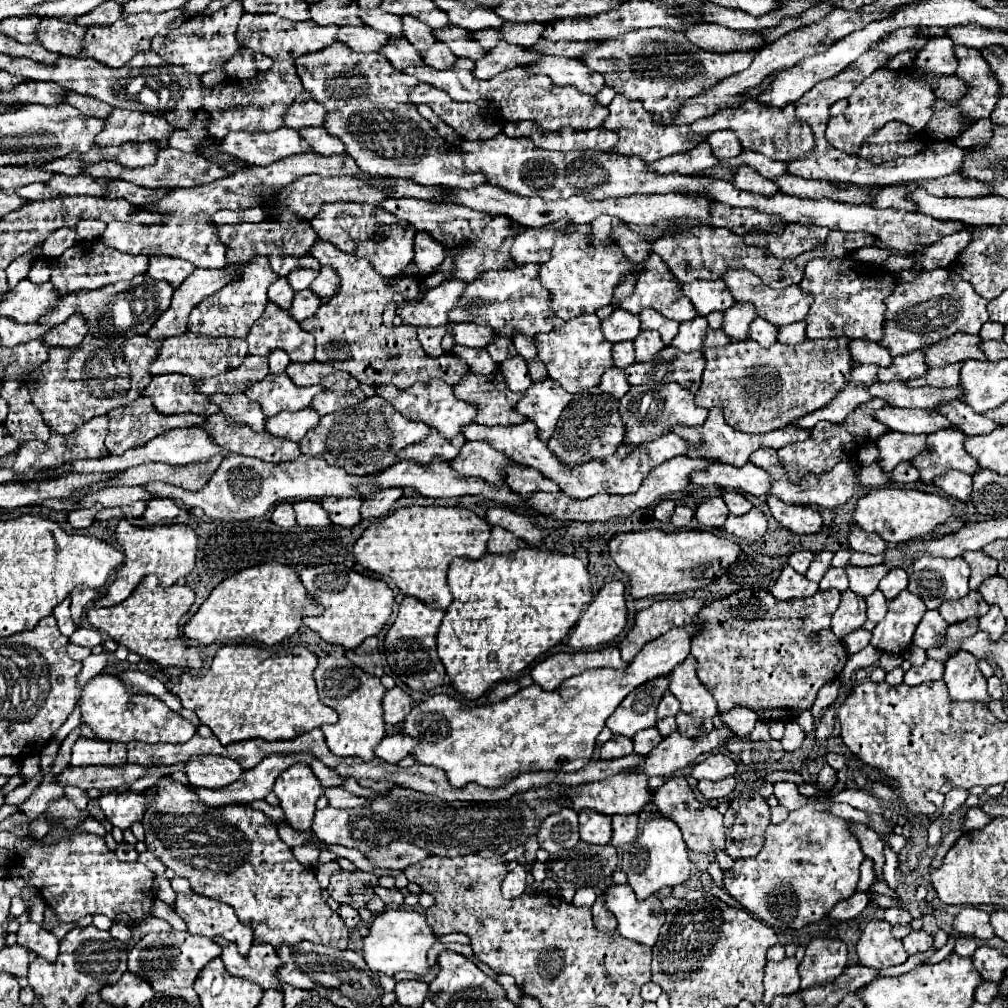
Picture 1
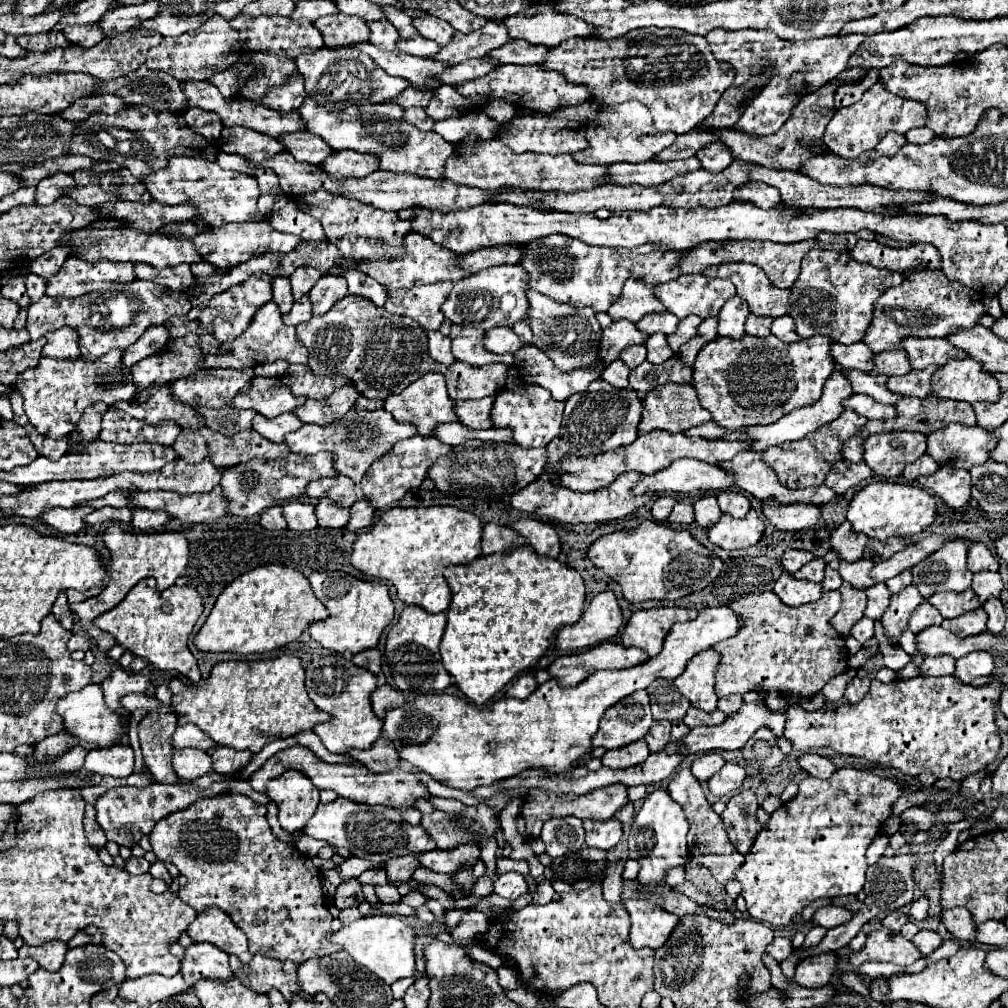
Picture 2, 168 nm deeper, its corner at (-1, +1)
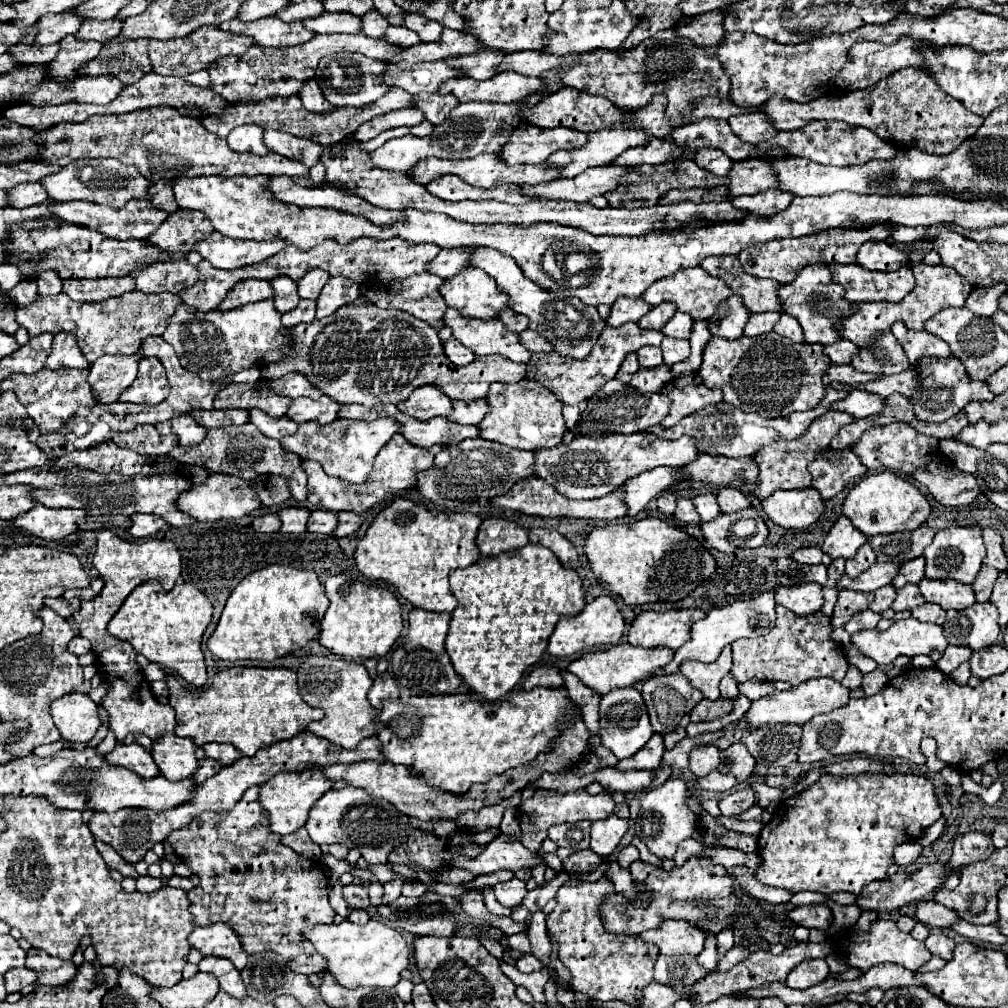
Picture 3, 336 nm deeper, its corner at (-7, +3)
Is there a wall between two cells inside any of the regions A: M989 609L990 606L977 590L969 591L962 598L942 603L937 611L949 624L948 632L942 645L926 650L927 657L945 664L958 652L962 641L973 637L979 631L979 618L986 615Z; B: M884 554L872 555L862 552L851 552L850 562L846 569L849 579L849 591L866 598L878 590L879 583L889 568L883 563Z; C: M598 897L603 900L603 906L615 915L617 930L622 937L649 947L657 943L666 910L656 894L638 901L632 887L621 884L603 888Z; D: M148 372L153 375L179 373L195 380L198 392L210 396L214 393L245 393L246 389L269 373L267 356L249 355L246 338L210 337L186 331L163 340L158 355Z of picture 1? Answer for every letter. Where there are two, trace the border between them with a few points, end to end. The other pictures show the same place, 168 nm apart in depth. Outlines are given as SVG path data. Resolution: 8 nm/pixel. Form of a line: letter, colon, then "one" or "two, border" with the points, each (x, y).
A: two, border (978, 618), (970, 617), (964, 621), (949, 625)
B: two, border (882, 563), (869, 566), (849, 564)
C: one
D: two, border (248, 354), (233, 369), (225, 369), (212, 377), (195, 380)

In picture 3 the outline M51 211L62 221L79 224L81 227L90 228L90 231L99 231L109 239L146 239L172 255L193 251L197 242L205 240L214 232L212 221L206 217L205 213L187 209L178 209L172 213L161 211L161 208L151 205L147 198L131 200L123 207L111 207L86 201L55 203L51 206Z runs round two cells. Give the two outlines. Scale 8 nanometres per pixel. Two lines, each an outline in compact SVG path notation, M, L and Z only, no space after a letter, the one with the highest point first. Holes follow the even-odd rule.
M147 198L131 200L123 207L111 207L86 201L55 203L51 206L51 211L62 221L79 224L81 227L90 228L90 231L99 231L109 239L118 240L147 239L170 215L169 212L161 211L161 208L155 208Z
M178 209L170 213L156 232L146 241L162 248L167 254L178 255L193 251L197 242L214 232L212 221L201 211Z

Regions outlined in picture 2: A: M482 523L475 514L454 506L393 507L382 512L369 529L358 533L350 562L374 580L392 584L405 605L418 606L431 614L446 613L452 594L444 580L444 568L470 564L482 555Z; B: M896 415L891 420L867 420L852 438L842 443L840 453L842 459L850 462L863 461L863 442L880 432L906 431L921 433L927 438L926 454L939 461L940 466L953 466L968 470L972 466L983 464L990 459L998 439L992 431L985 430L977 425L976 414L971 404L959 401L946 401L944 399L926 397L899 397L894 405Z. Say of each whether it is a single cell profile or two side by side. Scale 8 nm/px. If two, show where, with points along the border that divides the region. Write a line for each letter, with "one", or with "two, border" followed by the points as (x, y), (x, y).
A: one
B: two, border (976, 425), (951, 422), (936, 429), (926, 437)

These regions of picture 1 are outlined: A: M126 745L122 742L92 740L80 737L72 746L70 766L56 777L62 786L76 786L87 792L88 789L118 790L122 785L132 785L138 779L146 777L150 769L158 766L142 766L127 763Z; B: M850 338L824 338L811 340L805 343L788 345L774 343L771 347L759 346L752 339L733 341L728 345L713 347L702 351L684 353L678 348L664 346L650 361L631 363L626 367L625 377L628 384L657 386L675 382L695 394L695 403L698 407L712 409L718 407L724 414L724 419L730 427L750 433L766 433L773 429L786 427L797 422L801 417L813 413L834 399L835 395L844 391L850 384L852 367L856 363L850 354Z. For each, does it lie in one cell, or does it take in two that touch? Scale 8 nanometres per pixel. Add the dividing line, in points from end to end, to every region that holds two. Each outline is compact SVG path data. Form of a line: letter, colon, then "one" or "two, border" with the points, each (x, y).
A: two, border (126, 763), (123, 762), (116, 765), (95, 764), (80, 767), (70, 766)
B: two, border (703, 352), (705, 365), (701, 372), (699, 387), (695, 393)

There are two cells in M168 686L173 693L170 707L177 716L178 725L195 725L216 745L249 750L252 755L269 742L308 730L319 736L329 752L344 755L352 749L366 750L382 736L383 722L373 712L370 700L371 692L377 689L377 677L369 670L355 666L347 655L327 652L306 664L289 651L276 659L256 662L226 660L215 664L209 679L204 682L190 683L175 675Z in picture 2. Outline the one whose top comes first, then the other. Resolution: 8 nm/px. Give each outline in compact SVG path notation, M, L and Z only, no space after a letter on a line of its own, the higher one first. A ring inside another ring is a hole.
M289 651L276 659L256 662L226 660L215 664L209 679L201 683L190 683L175 675L168 684L173 693L170 707L177 716L178 725L195 725L212 738L216 745L235 748L238 751L249 750L253 755L260 752L269 742L313 730L316 724L325 722L330 717L329 714L316 709L315 704L311 702L304 679L303 662Z
M327 652L322 656L310 660L304 664L305 689L311 702L315 704L316 709L322 710L323 713L329 714L329 718L320 724L316 724L314 729L317 736L329 752L335 754L346 754L352 749L366 750L375 742L379 736L382 736L382 719L377 718L371 707L370 695L373 690L377 689L377 677L371 674L369 670L355 666L351 656L339 655Z

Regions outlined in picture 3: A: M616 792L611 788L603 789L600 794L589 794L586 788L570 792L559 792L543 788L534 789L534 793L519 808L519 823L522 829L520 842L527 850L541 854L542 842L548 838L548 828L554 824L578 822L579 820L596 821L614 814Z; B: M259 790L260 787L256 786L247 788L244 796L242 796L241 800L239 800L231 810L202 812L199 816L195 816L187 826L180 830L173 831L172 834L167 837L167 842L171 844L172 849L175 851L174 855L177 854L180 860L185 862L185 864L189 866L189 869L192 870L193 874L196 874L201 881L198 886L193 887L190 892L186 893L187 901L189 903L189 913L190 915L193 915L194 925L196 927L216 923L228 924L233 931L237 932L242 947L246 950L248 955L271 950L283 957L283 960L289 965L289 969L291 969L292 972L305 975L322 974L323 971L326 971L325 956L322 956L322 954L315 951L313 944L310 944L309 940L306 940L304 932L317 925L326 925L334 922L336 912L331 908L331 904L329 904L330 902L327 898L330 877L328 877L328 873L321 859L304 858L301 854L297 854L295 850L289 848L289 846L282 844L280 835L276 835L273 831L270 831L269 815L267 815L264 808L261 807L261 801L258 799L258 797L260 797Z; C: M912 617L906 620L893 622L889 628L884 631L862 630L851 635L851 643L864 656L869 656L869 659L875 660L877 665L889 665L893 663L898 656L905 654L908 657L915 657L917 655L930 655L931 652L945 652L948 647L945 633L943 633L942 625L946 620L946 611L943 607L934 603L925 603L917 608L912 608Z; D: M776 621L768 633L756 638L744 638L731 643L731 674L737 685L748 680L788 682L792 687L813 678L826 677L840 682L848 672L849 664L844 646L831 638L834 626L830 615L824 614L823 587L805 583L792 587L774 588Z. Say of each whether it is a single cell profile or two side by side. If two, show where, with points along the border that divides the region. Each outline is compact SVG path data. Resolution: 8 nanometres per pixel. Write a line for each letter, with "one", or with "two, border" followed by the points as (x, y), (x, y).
A: one
B: one
C: two, border (911, 617), (926, 622), (941, 625)
D: two, border (776, 603), (780, 603), (798, 615), (807, 615), (814, 611), (821, 611)

